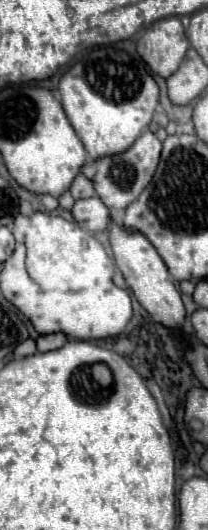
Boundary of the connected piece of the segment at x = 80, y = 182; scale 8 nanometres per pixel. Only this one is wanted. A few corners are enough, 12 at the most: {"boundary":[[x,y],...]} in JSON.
{"boundary":[[77,175],[71,183],[73,199],[95,195],[93,183],[85,175]]}

